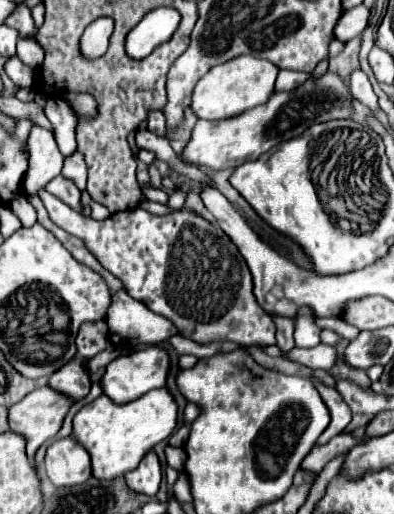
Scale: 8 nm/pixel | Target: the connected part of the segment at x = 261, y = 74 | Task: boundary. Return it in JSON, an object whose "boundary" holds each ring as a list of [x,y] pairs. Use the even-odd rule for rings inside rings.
{"boundary":[[[251,55],[235,57],[223,65],[213,67],[205,77],[199,79],[193,91],[191,109],[197,115],[197,119],[209,119],[209,121],[225,121],[229,117],[241,115],[243,111],[269,101],[277,73],[279,69],[269,61],[263,61]]]}

